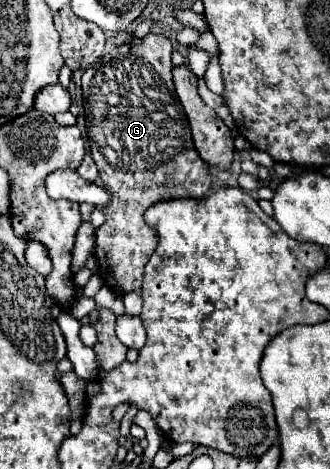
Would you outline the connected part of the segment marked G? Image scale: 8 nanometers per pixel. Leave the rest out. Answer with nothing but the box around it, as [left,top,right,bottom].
[82,32,212,294]

